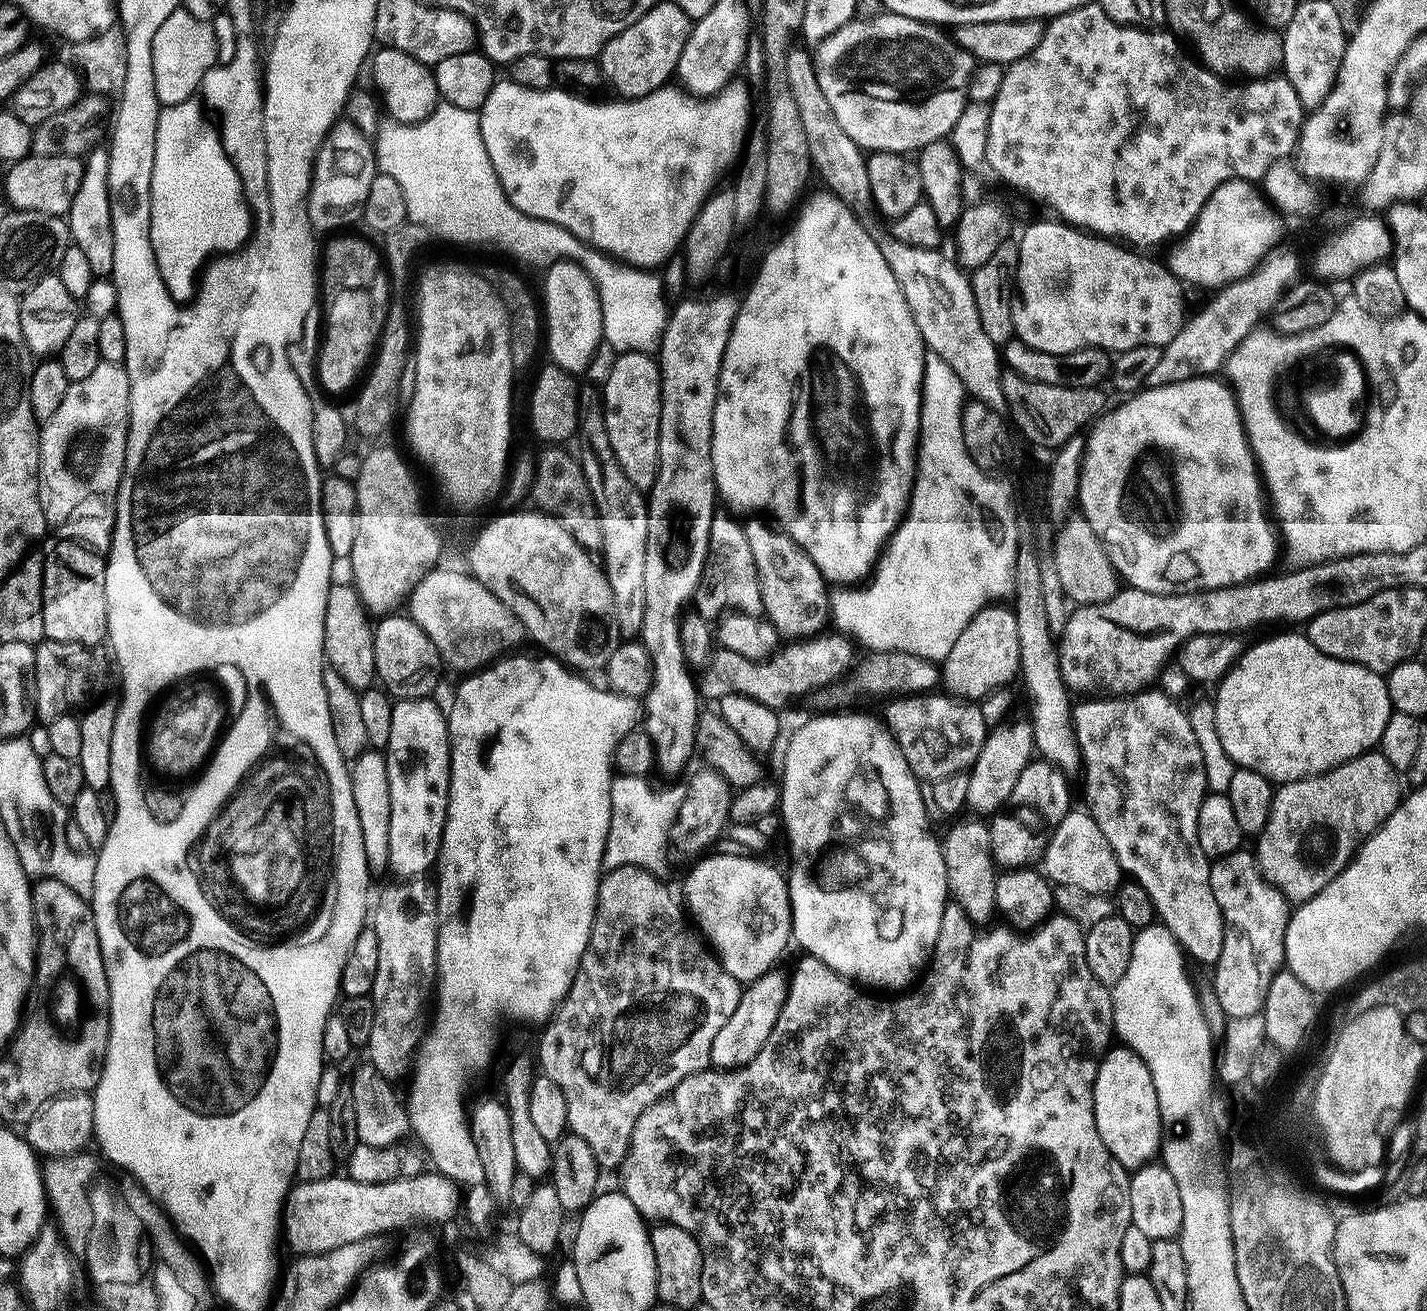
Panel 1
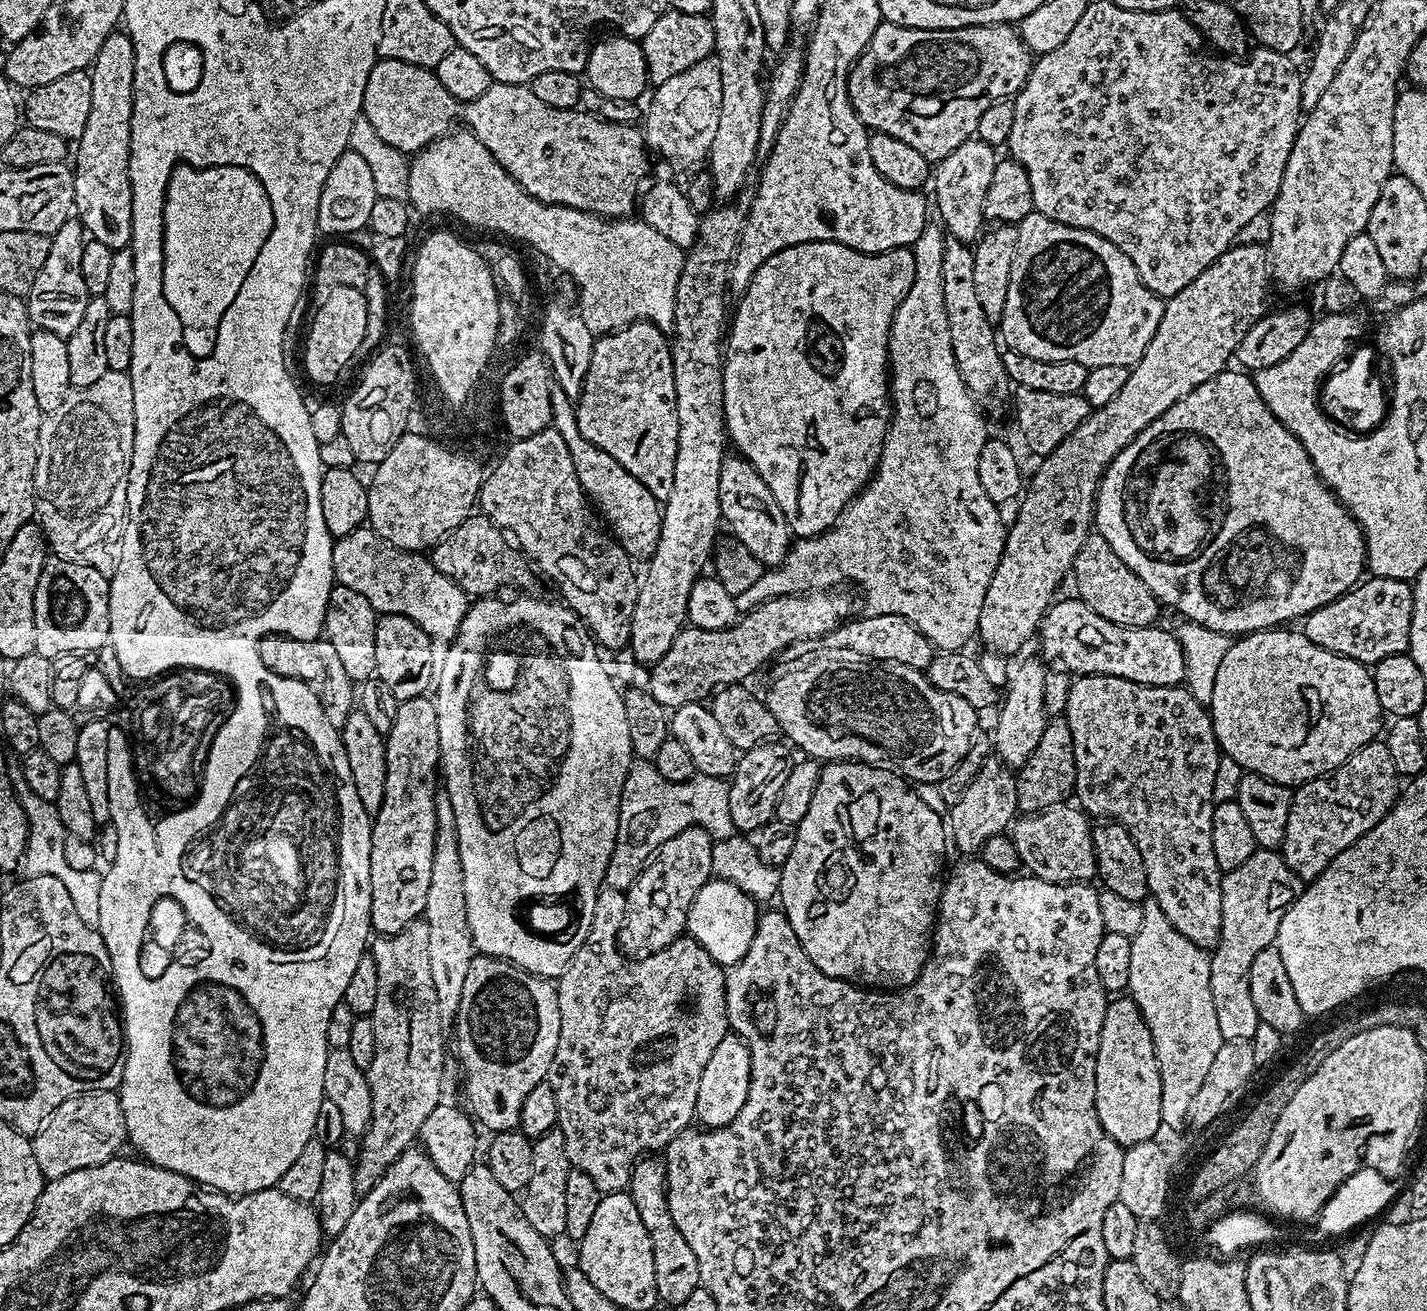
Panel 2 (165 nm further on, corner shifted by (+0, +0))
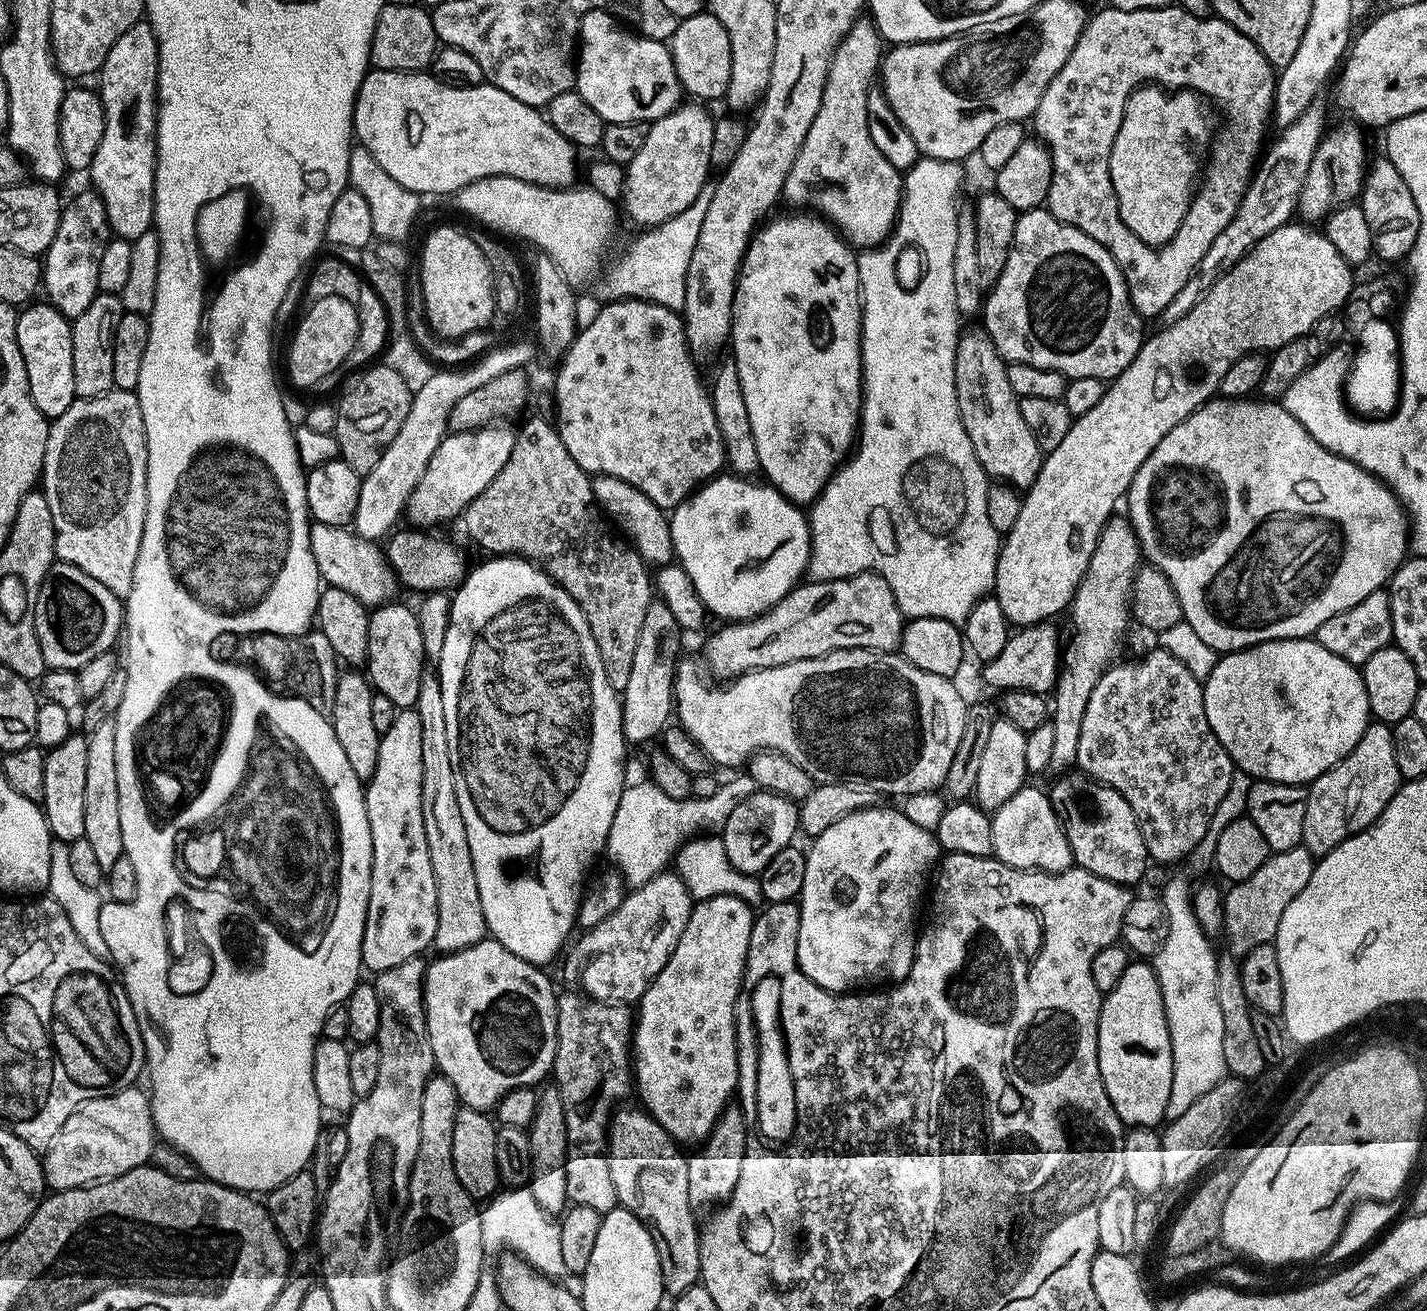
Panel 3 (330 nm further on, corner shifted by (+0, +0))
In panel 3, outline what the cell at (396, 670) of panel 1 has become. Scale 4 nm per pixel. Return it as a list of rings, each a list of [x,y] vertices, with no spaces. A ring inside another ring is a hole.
[[[389,602],[371,609],[368,617],[368,659],[366,675],[375,691],[390,698],[397,709],[413,707],[418,698],[418,686],[426,670],[426,657],[422,644],[417,613],[404,604]]]

